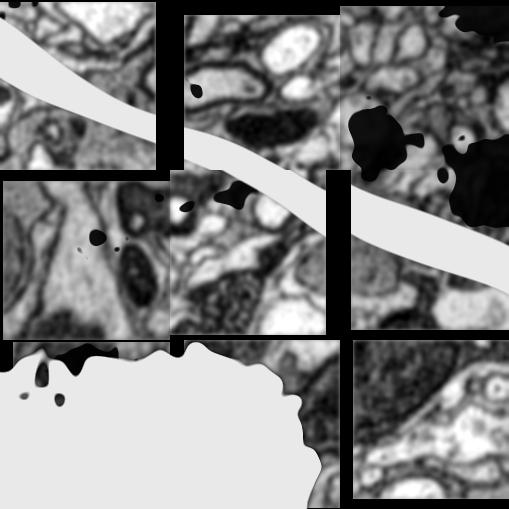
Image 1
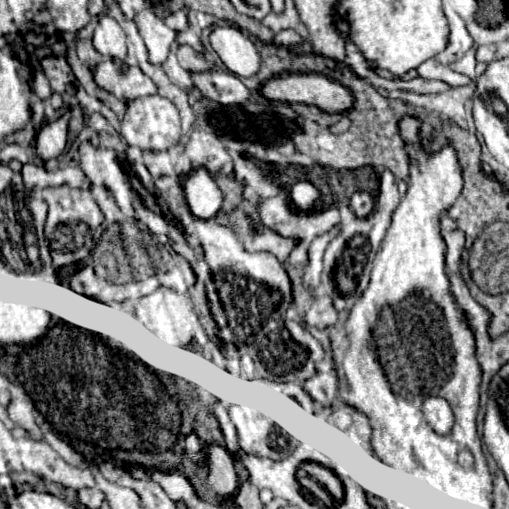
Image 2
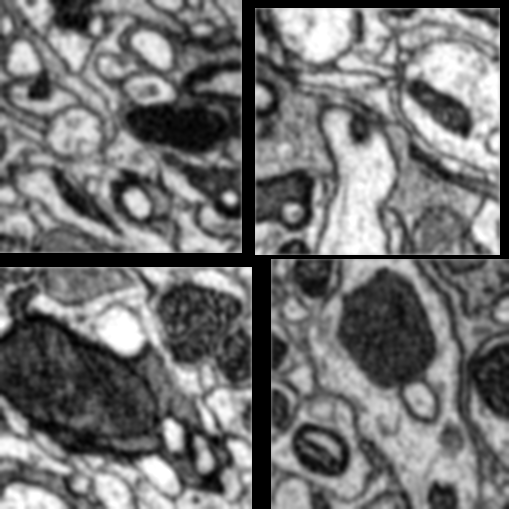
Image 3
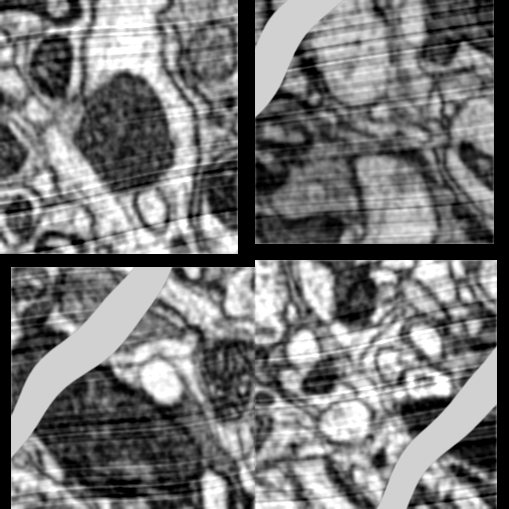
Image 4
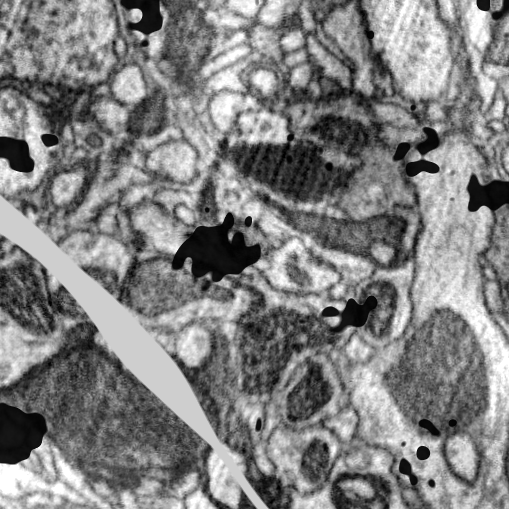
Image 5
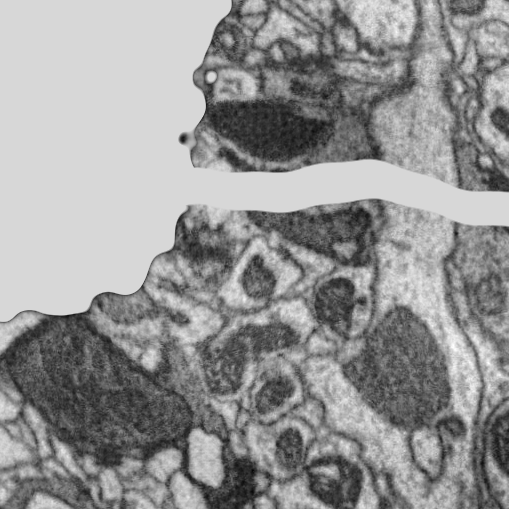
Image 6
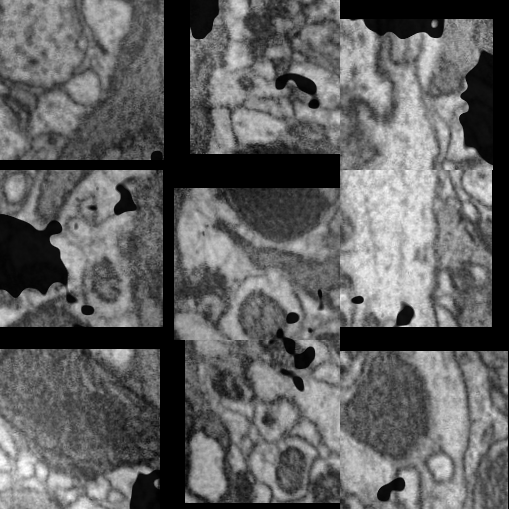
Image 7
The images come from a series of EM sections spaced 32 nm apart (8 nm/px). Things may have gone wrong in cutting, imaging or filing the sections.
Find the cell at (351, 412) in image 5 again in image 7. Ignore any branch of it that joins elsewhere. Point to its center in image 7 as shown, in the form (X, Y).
(304, 429)

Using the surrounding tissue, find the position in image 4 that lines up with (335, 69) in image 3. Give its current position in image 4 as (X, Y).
(375, 117)

